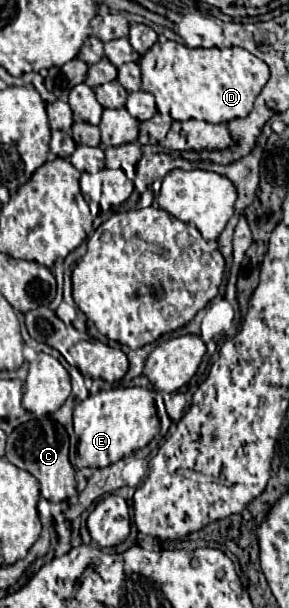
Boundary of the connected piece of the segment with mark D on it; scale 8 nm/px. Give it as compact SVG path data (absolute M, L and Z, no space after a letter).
M171 40L151 46L139 66L143 90L155 96L157 110L181 122L193 118L219 124L245 118L269 78L269 66L243 48L187 48Z

